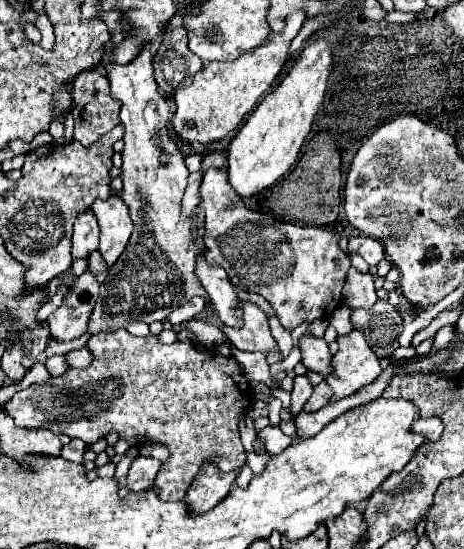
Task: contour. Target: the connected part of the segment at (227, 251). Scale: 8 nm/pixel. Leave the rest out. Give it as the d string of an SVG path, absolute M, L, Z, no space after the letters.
M207 169L199 189L201 201L195 211L205 213L205 259L225 267L229 279L245 291L265 297L287 331L293 331L303 321L327 319L341 305L345 271L351 265L337 247L337 235L321 227L283 223L271 215L247 209L227 183L223 169Z

